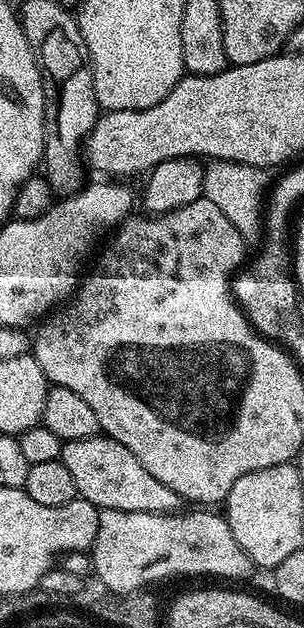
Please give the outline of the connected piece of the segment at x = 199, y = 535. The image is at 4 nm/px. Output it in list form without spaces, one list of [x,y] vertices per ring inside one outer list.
[[[103,509],[98,514],[98,534],[92,546],[92,573],[96,578],[99,577],[106,589],[111,594],[115,593],[134,593],[135,591],[145,590],[150,587],[153,581],[162,581],[165,577],[178,577],[181,573],[203,573],[206,577],[246,577],[252,570],[250,556],[236,543],[236,535],[232,535],[230,525],[225,516],[218,511],[198,511],[202,513],[186,513],[187,511],[175,511],[173,513],[149,513],[148,511],[116,511],[115,509]]]

